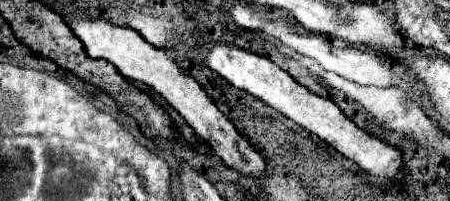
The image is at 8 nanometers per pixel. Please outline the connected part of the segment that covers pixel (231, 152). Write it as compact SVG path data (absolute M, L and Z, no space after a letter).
M69 16L67 24L75 32L75 36L83 42L85 52L91 58L109 60L125 78L143 82L151 86L157 94L161 94L187 120L187 124L195 130L195 134L203 138L227 166L239 170L243 176L251 176L251 178L265 176L265 158L235 130L233 122L213 104L213 100L205 94L205 90L191 76L185 76L163 50L157 50L155 46L147 44L131 28L119 28L103 20L85 20L77 16Z

